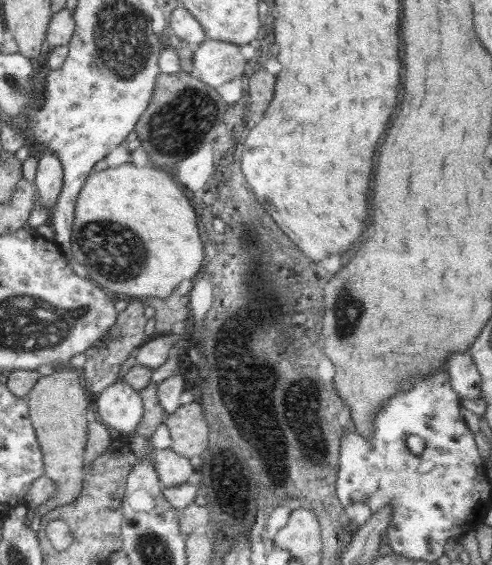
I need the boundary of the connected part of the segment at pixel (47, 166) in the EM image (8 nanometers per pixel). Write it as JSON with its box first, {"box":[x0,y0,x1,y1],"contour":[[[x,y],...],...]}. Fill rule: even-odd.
{"box":[34,148,63,212],"contour":[[[50,148],[43,151],[37,164],[34,183],[37,187],[38,199],[41,200],[41,205],[45,209],[52,212],[57,205],[57,197],[59,197],[63,186],[62,164]]]}

